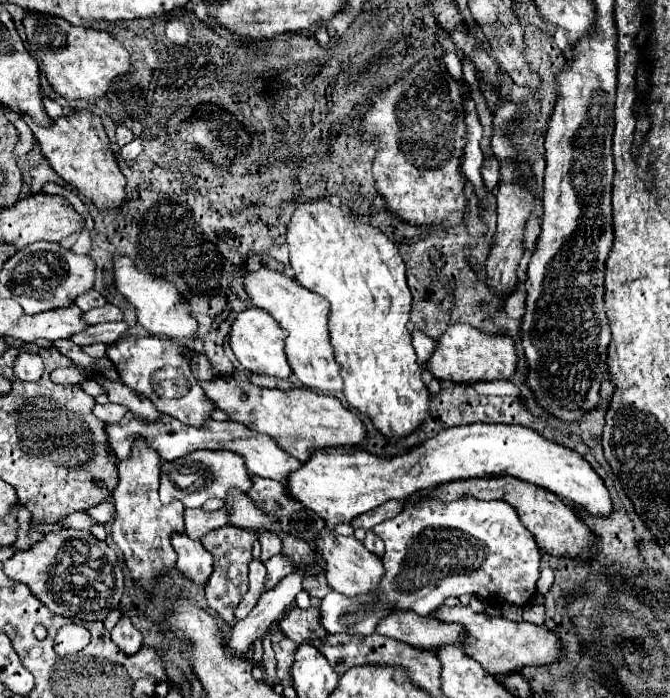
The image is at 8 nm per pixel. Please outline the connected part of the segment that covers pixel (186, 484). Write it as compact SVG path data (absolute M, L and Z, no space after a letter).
M194 451L188 453L186 457L180 457L178 461L162 463L162 473L160 473L160 499L162 503L170 503L172 497L182 501L184 507L202 507L206 499L218 497L226 499L228 489L240 487L246 491L252 485L250 473L236 453L230 451Z

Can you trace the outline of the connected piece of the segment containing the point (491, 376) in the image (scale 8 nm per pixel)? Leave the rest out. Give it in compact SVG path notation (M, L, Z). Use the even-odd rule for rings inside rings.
M450 325L446 333L438 339L438 345L426 363L426 369L438 381L450 383L472 383L472 381L494 381L494 379L510 379L516 369L514 341L510 337L490 337L474 329L472 325Z

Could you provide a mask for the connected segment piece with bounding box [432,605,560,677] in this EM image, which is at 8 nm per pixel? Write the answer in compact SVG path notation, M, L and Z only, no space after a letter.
M442 605L440 609L436 609L436 613L432 613L432 617L438 617L442 621L450 621L450 623L462 623L466 633L472 635L476 639L476 643L472 645L462 645L462 651L468 653L468 657L472 657L474 661L480 661L482 667L496 677L506 677L512 671L520 671L528 665L552 665L558 659L558 647L560 647L560 639L556 633L546 631L544 625L534 625L534 623L514 623L508 621L504 617L490 617L486 613L472 613L470 607L464 605L456 605L456 607L446 607Z

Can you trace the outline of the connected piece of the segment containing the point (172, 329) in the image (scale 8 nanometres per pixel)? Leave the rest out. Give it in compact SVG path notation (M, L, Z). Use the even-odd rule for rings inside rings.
M114 255L114 285L120 295L124 295L130 305L136 309L136 319L138 323L156 337L168 337L174 341L178 347L186 351L196 351L194 349L194 339L196 339L196 321L190 313L190 301L182 297L182 293L176 289L176 285L168 283L166 277L158 277L146 271L136 269L136 263L126 257L126 255Z

